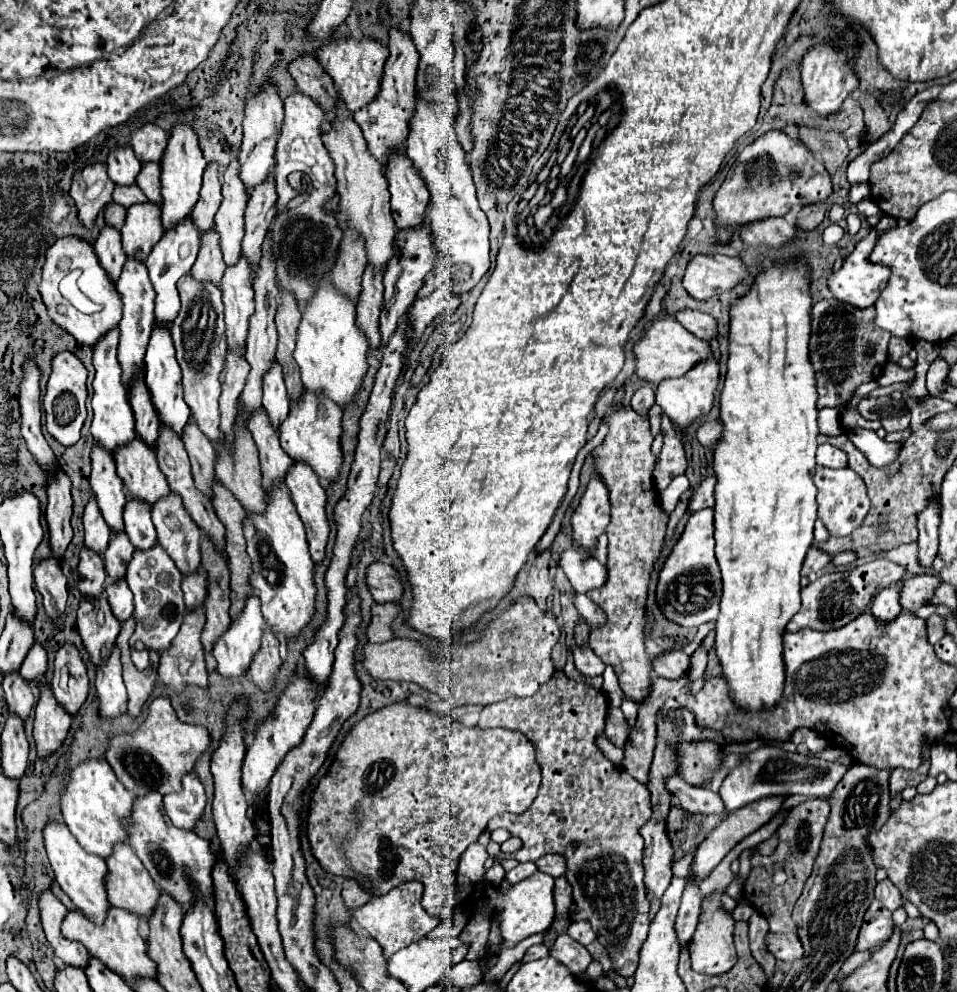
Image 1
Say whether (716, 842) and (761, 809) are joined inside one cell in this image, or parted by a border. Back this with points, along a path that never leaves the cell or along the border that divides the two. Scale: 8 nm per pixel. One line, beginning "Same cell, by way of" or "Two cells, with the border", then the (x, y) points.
Same cell, by way of (761, 819)

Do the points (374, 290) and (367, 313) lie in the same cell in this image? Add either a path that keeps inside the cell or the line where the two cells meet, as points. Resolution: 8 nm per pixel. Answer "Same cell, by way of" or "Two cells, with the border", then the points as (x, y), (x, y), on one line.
Same cell, by way of (369, 301)

